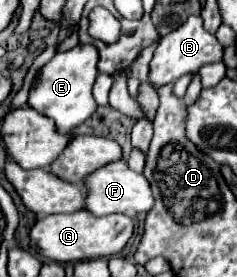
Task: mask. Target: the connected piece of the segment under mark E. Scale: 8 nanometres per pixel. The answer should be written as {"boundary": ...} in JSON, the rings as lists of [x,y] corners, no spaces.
{"boundary":[[[76,45],[70,51],[56,53],[42,69],[40,79],[34,81],[34,87],[28,97],[28,105],[36,109],[40,115],[50,117],[56,123],[56,131],[64,135],[72,135],[78,125],[82,125],[94,111],[96,101],[92,97],[92,85],[96,81],[96,61],[98,51],[92,45]]]}

